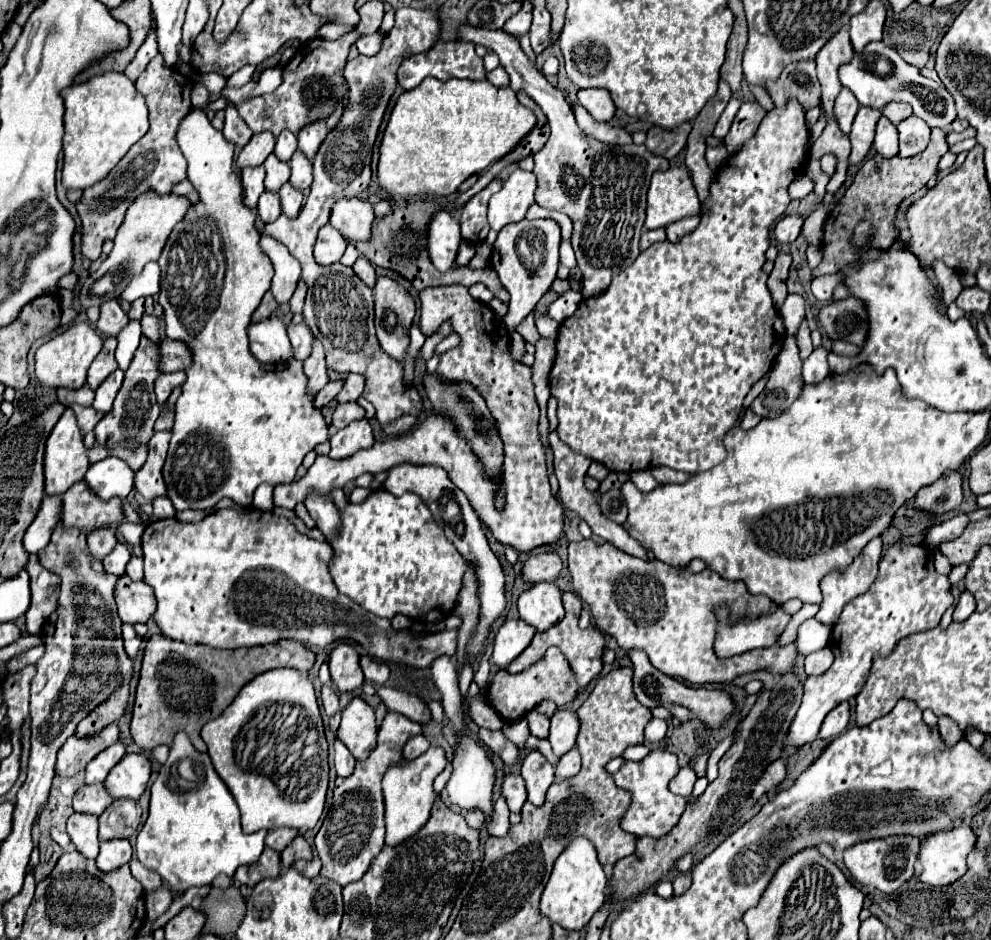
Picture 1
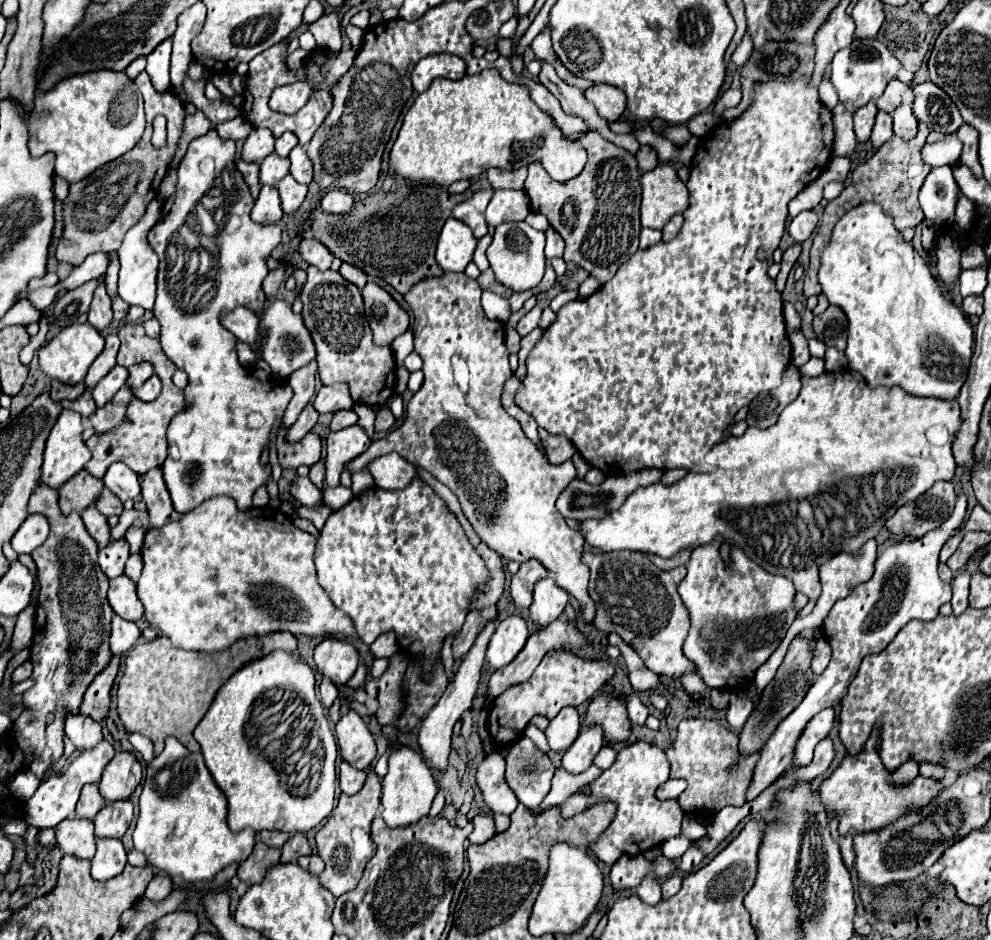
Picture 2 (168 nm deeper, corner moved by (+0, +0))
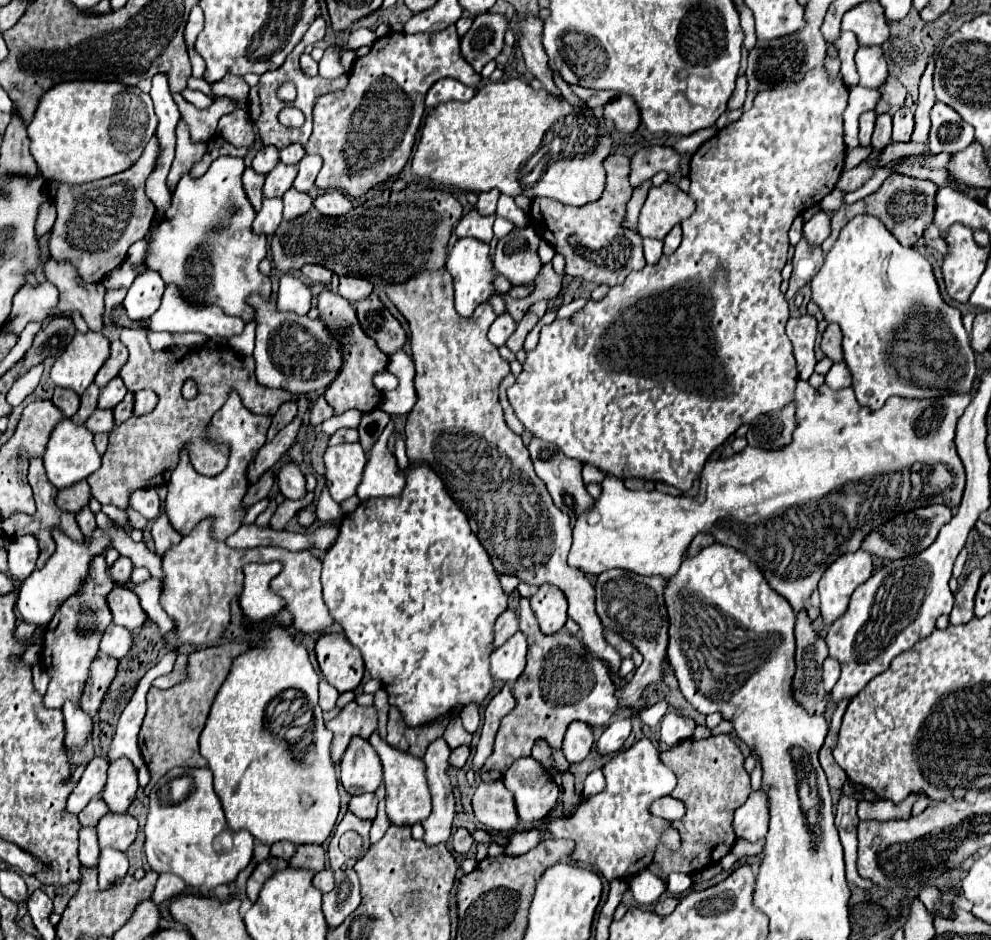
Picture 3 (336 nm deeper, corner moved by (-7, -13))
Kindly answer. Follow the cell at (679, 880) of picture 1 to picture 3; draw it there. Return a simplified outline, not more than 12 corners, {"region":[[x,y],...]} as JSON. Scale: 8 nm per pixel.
{"region":[[667,896],[655,904],[653,912],[669,916],[675,910],[677,898]]}

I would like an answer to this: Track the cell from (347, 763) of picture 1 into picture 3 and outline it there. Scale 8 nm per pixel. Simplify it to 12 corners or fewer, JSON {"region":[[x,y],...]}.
{"region":[[353,796],[349,810],[363,820],[375,820],[377,796]]}

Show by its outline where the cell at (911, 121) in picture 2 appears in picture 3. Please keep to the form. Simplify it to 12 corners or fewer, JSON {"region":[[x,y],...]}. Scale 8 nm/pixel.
{"region":[[899,108],[893,114],[893,142],[909,142],[913,112]]}

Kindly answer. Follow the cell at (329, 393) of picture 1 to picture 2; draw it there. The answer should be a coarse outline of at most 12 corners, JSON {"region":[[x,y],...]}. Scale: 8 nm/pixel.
{"region":[[308,403],[288,429],[288,441],[302,437],[316,425],[318,413]]}

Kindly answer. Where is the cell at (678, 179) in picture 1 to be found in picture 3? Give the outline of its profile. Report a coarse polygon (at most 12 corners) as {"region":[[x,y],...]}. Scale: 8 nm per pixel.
{"region":[[677,184],[649,188],[637,220],[643,238],[663,240],[695,210]]}

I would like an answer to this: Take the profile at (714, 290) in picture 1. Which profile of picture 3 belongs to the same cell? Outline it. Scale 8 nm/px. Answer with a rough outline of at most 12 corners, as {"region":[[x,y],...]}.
{"region":[[849,86],[755,96],[671,256],[543,326],[521,424],[689,490],[793,402],[791,222]]}

